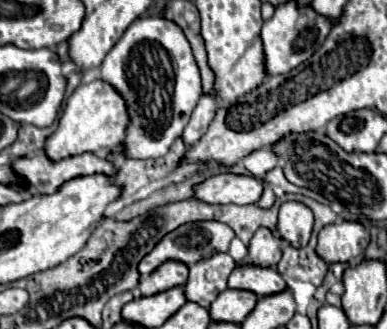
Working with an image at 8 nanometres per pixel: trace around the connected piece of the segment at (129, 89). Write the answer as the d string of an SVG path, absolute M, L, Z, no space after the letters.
M139 17L135 19L123 37L113 45L113 49L107 53L103 61L101 79L111 83L119 93L123 93L129 109L129 127L127 127L127 157L133 159L149 159L149 157L161 157L169 151L171 143L183 133L189 115L193 107L197 105L201 97L201 71L193 57L193 49L183 33L183 29L165 17Z

